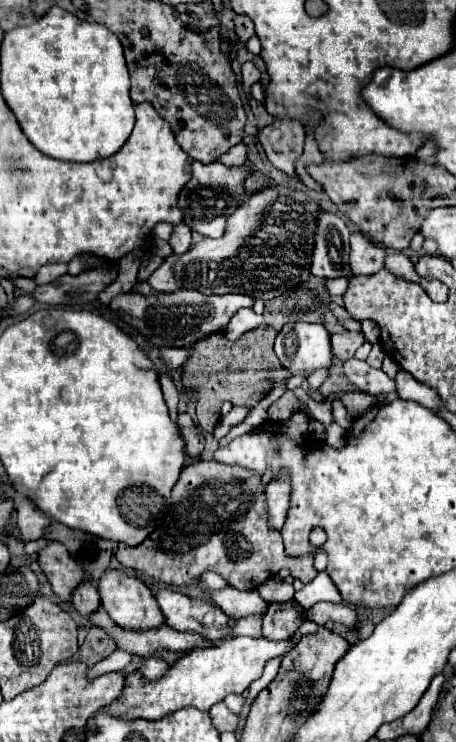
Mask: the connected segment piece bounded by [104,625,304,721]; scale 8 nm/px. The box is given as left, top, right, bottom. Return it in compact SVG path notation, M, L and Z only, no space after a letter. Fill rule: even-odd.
M304 625L294 633L290 641L268 641L264 637L252 639L252 637L234 637L220 641L212 647L194 647L192 651L184 653L178 661L174 661L166 675L158 677L156 681L146 681L138 671L132 671L126 675L126 685L122 689L122 695L104 709L122 719L146 719L146 721L158 721L166 713L174 713L182 707L196 707L200 711L210 711L212 705L222 701L230 693L244 693L250 683L254 683L262 667L272 657L282 657L288 653L298 639L304 635Z

